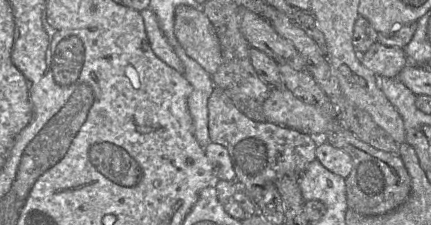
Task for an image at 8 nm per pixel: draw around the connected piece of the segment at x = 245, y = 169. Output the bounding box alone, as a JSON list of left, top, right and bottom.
[208,87,322,206]

